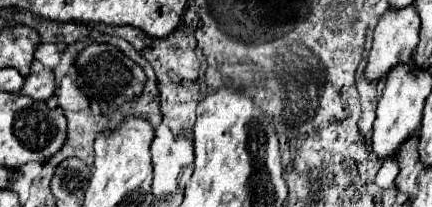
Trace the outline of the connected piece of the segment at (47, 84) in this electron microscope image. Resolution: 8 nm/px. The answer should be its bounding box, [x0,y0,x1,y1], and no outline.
[19,65,55,101]

